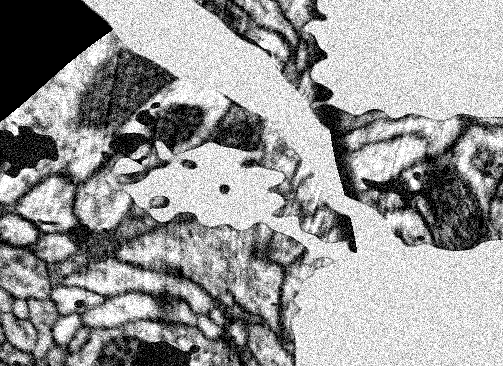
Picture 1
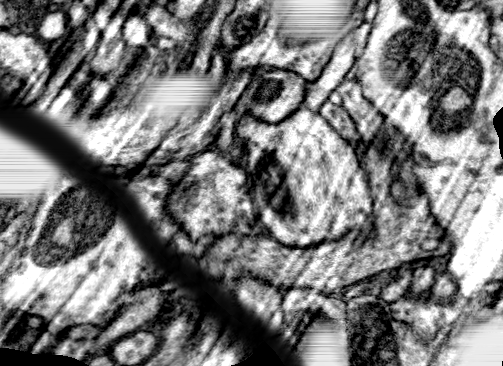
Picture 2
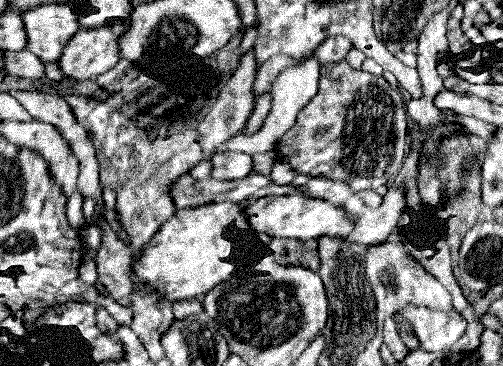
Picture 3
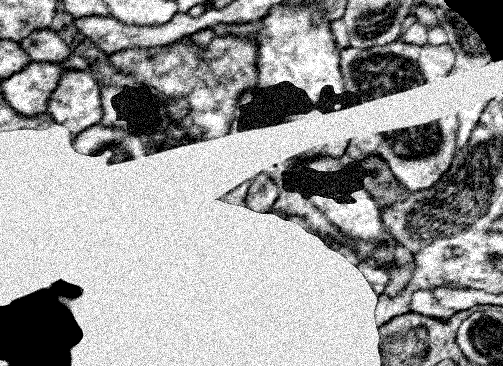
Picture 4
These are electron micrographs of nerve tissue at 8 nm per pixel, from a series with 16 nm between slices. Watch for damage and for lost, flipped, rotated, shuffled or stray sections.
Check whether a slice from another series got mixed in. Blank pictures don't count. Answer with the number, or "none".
2

